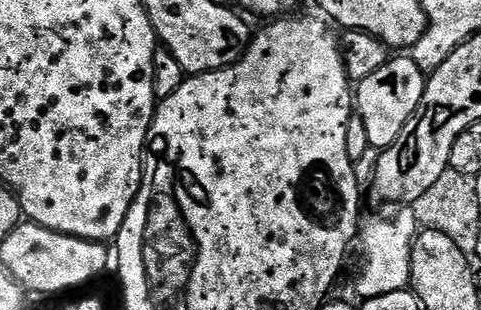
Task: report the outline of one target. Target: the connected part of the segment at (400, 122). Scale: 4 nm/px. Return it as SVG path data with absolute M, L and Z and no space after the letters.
M399 53L388 58L377 73L365 77L353 91L353 107L357 115L365 123L368 145L371 149L382 149L393 145L397 137L401 137L401 129L413 117L413 113L421 105L421 97L427 88L428 76L406 54Z

